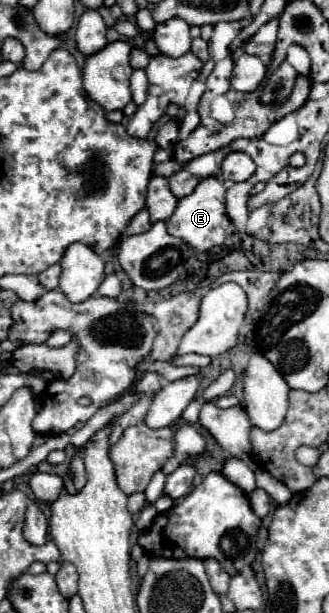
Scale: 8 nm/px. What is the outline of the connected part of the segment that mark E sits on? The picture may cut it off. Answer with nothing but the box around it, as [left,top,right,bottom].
[166,177,226,251]

